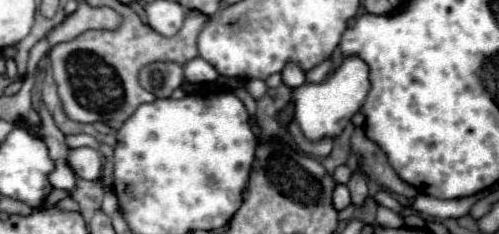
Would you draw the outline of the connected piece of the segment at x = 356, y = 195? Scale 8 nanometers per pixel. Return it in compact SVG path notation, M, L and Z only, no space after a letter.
M360 169L352 175L352 179L348 183L348 189L352 193L352 203L358 205L358 207L362 207L364 201L368 199L368 187L366 187L366 181L362 179L362 171Z

